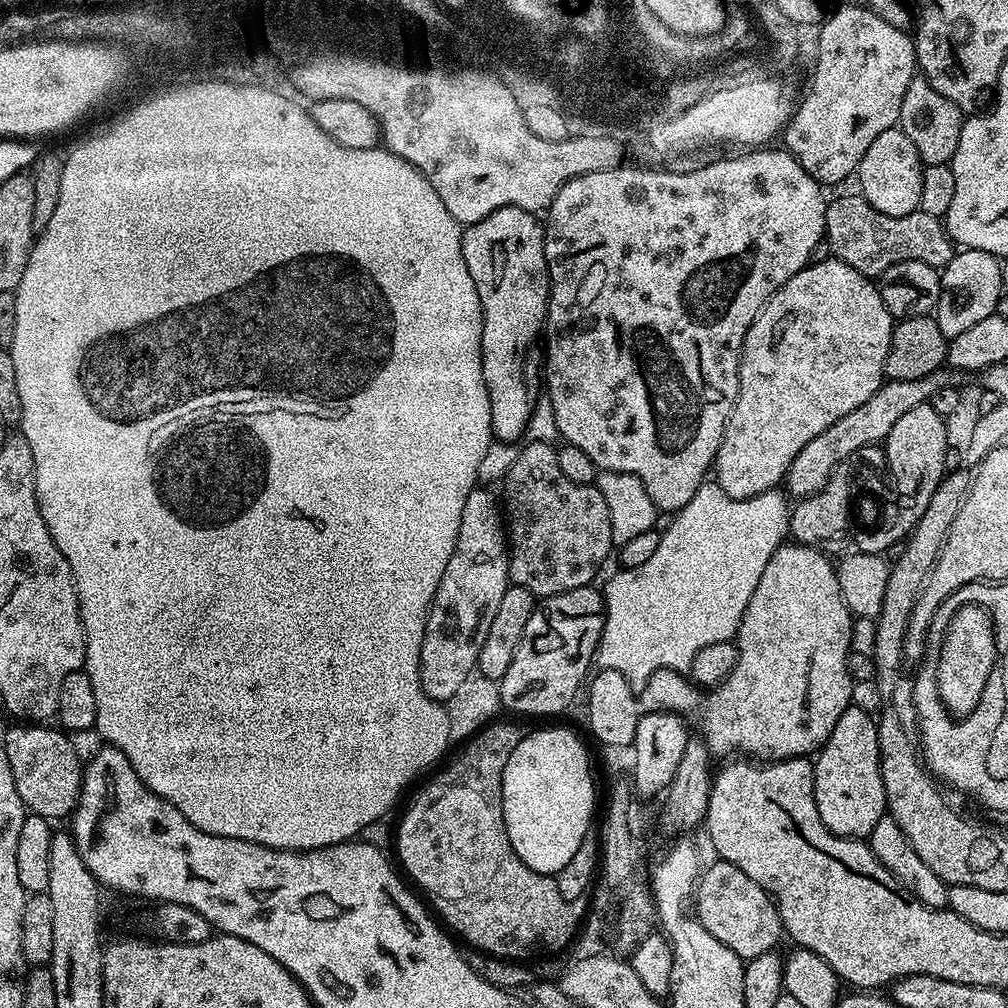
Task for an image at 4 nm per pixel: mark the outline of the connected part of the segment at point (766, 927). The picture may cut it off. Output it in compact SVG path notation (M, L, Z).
M719 858L713 859L713 861L709 868L707 865L701 871L696 881L694 893L695 919L700 921L700 925L707 932L714 934L714 938L718 938L718 942L722 942L722 946L730 946L730 950L734 950L734 954L738 954L740 959L745 962L758 958L758 954L773 951L777 947L776 943L779 942L780 936L782 940L780 915L776 909L776 903L772 901L766 890L762 890L762 886L758 886L758 882L746 878L746 874L742 874L742 870L738 870L738 866Z

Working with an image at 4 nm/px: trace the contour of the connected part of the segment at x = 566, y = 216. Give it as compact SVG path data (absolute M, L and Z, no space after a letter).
M765 146L755 150L744 150L736 155L740 156L728 156L725 160L712 160L709 164L707 162L701 163L699 167L689 172L683 170L659 172L656 168L628 168L629 166L621 166L614 170L602 170L598 174L582 174L570 182L566 182L566 186L562 186L562 190L558 190L554 202L546 210L548 220L546 219L544 224L544 249L546 250L546 262L548 263L549 286L548 318L542 333L542 344L546 349L546 355L542 360L542 368L546 373L546 398L551 402L554 410L554 422L556 423L559 439L564 444L573 444L578 446L578 450L583 450L590 457L590 462L594 462L600 472L625 472L631 476L637 476L642 482L642 486L646 486L646 494L650 494L654 506L661 513L675 514L681 508L685 508L690 502L690 498L694 498L694 494L700 489L700 485L705 483L707 476L704 475L707 472L709 475L710 469L713 467L716 452L722 442L722 434L724 433L728 416L733 408L736 407L736 399L740 389L740 351L744 345L746 334L750 330L756 315L764 309L765 302L787 280L794 278L794 274L798 274L798 270L808 267L810 261L817 255L817 253L815 254L816 247L819 244L821 247L824 240L824 219L828 209L826 195L824 196L825 189L817 180L810 178L810 174L806 174L806 170L802 170L802 166L792 155L780 146Z

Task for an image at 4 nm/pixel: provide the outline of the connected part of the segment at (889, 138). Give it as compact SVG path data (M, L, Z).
M899 126L890 130L882 130L878 138L862 154L862 162L858 169L860 176L859 195L864 197L874 210L891 216L901 216L917 211L922 194L922 174L924 165L920 162L918 150L914 150L914 142L906 138Z

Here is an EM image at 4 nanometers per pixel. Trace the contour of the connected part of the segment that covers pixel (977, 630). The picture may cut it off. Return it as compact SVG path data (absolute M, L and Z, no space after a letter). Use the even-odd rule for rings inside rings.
M981 613L978 623L970 620L962 623L955 616L948 623L947 630L938 646L938 660L934 662L934 681L938 684L940 698L950 716L961 719L975 713L984 696L987 675L995 671L998 645L992 616Z

